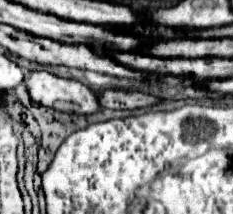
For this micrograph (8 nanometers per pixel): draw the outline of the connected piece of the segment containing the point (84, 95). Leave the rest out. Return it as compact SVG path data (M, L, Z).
M28 71L24 77L24 85L32 101L44 107L80 115L98 111L96 93L92 93L90 87L76 79L64 79L48 71Z

